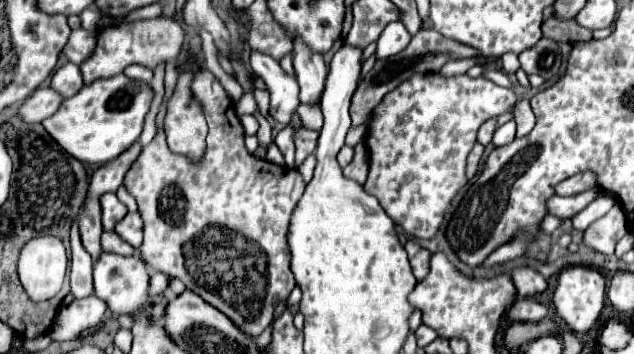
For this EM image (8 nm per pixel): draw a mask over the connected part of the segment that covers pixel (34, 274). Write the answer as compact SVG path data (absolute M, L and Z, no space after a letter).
M42 235L28 241L18 261L20 281L32 301L52 299L64 283L66 249L54 235Z

